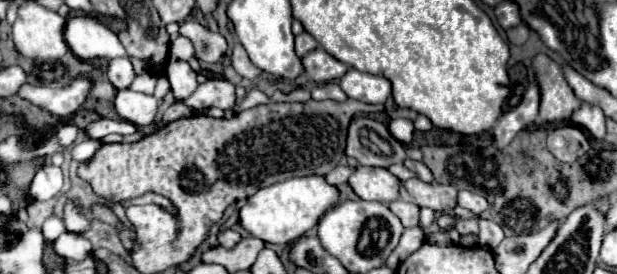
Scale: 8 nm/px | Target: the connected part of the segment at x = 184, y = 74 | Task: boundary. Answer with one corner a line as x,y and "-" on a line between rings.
183,60
169,64
165,68
165,76
169,78
171,92
173,92
173,96
175,96
177,102
187,100
197,90
197,74

